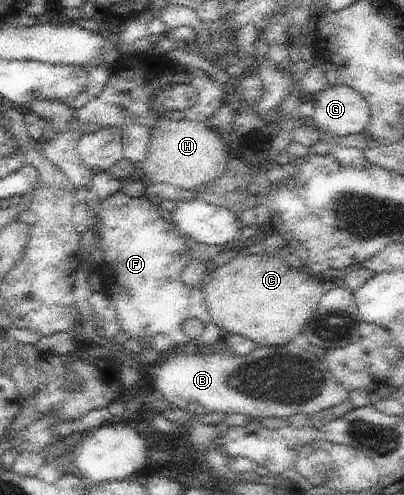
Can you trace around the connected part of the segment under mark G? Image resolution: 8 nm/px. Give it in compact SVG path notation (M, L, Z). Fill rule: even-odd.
M329 85L312 100L312 119L323 133L333 133L336 137L361 134L370 124L369 103L362 93L348 85Z

